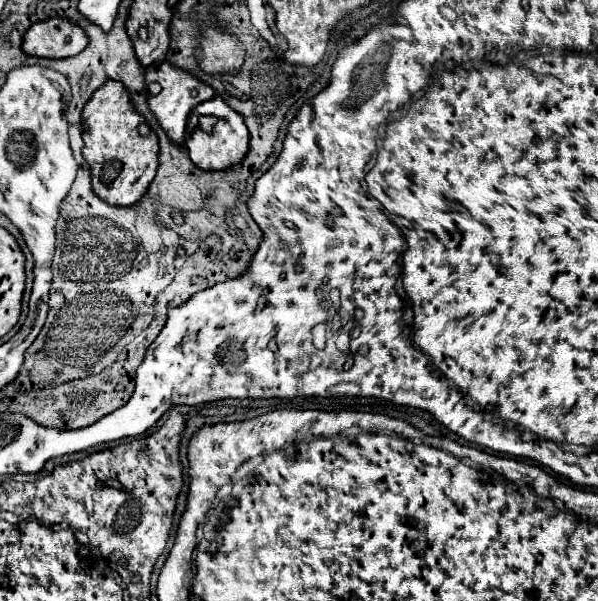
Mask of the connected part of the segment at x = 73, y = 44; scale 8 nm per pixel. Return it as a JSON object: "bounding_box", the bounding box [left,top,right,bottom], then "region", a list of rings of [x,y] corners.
{"bounding_box":[23,17,89,57],"region":[[[51,17],[35,23],[23,37],[23,51],[37,57],[73,57],[89,43],[83,27],[67,17]]]}

